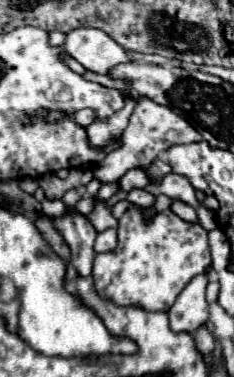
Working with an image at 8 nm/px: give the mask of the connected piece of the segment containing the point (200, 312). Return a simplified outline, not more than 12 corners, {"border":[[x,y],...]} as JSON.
{"border":[[206,273],[196,275],[168,311],[172,331],[208,321]]}

